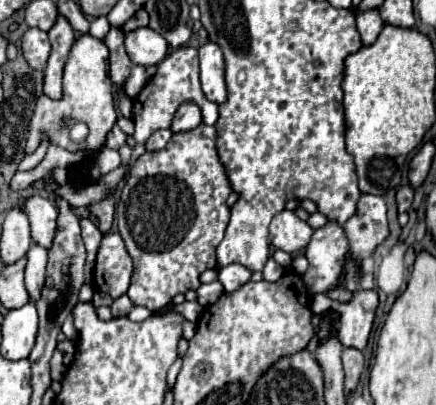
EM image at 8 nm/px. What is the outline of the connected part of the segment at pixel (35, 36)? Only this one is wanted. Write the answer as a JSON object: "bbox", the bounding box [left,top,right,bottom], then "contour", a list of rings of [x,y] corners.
{"bbox":[22,29,50,69],"contour":[[[28,29],[22,37],[22,53],[30,67],[34,69],[44,69],[46,61],[50,57],[50,43],[48,35],[40,29]]]}

